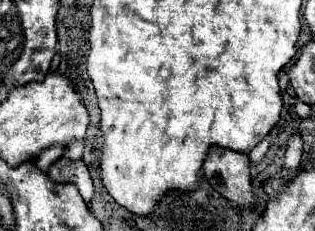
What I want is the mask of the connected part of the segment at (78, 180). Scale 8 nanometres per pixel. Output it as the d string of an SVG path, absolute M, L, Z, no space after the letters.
M61 157L57 159L51 167L49 167L49 175L53 181L65 181L65 183L75 183L81 197L85 199L85 203L91 203L93 197L93 181L91 175L87 171L87 165L83 163L83 159L69 159L69 157Z

